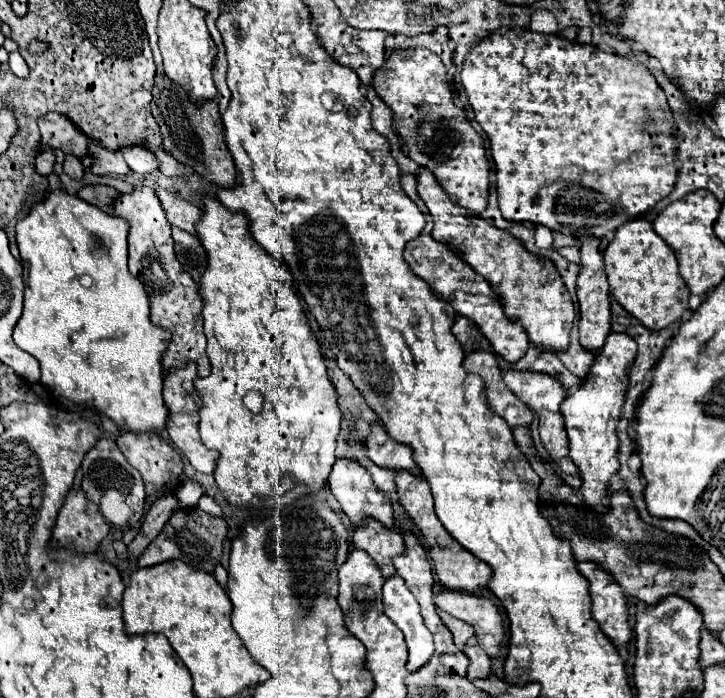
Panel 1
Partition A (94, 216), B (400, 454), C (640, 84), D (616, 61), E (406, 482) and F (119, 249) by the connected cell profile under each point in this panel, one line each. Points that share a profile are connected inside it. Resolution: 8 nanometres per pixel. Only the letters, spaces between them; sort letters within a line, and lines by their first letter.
A F
B
C D
E

